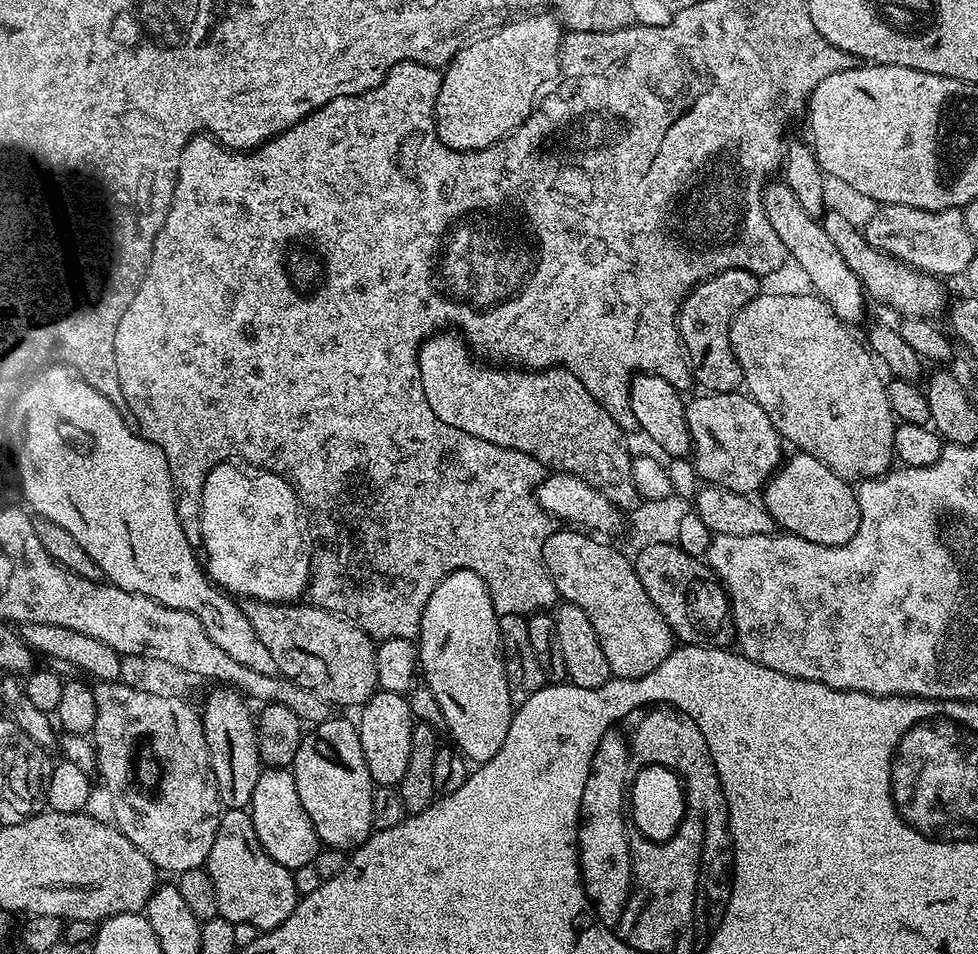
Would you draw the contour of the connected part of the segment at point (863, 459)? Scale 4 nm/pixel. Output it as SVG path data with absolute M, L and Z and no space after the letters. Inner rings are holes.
M807 291L767 292L742 306L730 326L730 346L744 375L747 395L766 410L789 445L797 444L799 451L817 456L843 480L859 482L883 476L894 464L892 443L897 421L890 410L885 381L876 373L878 364L872 352L848 333L849 325L839 320L819 296Z

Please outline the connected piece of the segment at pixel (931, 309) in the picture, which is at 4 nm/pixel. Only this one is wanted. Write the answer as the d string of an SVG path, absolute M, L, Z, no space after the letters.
M825 211L822 223L826 234L830 234L830 242L834 242L838 254L846 258L846 266L854 270L854 274L864 285L865 293L871 299L873 296L878 303L885 304L886 307L893 308L896 312L901 312L899 315L904 318L910 316L936 318L939 317L940 311L941 313L945 311L950 296L944 293L945 281L941 277L932 276L929 272L919 272L918 269L911 268L909 264L895 260L890 254L872 248L866 242L863 231L855 228L840 212Z

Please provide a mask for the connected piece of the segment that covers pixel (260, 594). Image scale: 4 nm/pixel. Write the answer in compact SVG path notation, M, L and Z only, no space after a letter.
M225 462L222 464L213 463L210 474L204 483L202 498L200 499L200 540L204 548L208 551L208 564L206 560L206 571L213 584L217 588L231 594L236 598L247 598L250 600L265 600L275 604L291 604L299 601L305 595L308 581L312 575L312 556L308 552L308 544L304 541L304 532L300 529L300 512L302 505L297 498L291 483L279 472L268 472L265 468L249 466L247 463Z

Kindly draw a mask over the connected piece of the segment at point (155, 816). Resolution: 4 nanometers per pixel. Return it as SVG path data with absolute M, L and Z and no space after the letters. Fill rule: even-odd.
M97 683L96 705L98 718L94 722L90 739L95 744L98 776L104 779L112 795L112 808L116 811L115 827L130 838L157 869L171 874L194 870L207 865L210 846L218 834L222 805L214 782L210 758L206 750L204 722L199 711L178 697L162 697L142 689L117 683Z

